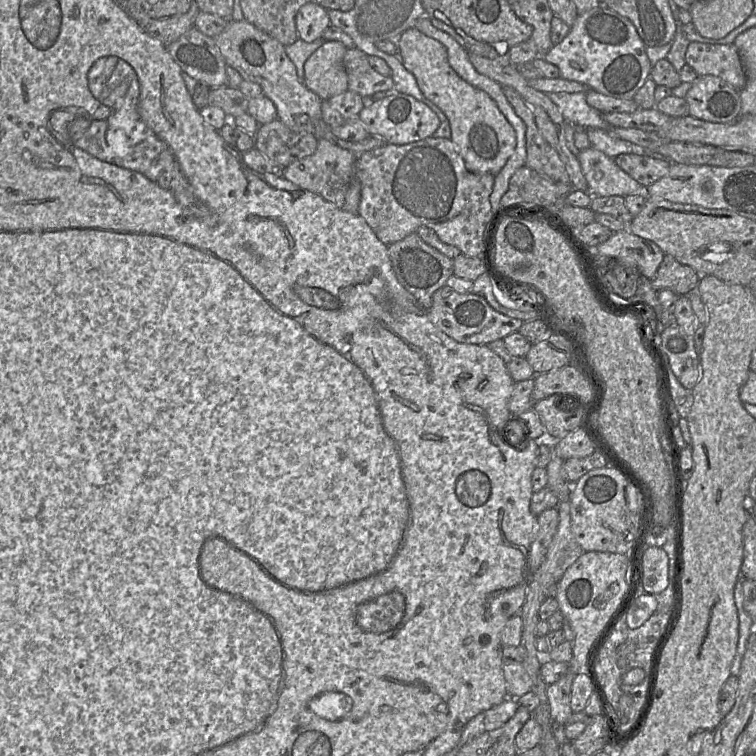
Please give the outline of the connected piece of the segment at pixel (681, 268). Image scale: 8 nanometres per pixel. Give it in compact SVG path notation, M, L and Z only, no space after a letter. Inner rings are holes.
M665 254L651 284L657 291L669 289L677 296L682 296L697 291L701 277L702 275L690 266L681 264L673 256Z

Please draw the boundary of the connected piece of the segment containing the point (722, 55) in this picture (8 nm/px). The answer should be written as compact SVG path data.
M690 42L685 54L686 64L698 77L713 75L736 91L746 85L746 75L736 46Z

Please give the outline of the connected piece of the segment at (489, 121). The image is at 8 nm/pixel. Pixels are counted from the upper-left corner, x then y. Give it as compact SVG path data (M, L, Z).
M417 28L404 31L397 45L399 58L415 76L421 92L448 118L451 140L466 167L475 173L496 175L515 151L516 133L495 101L483 90L463 80L450 66L445 46Z

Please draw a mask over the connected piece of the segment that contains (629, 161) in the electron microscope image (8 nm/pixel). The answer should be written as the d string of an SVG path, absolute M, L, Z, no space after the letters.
M620 154L614 158L617 166L645 188L668 174L671 163L645 154Z

